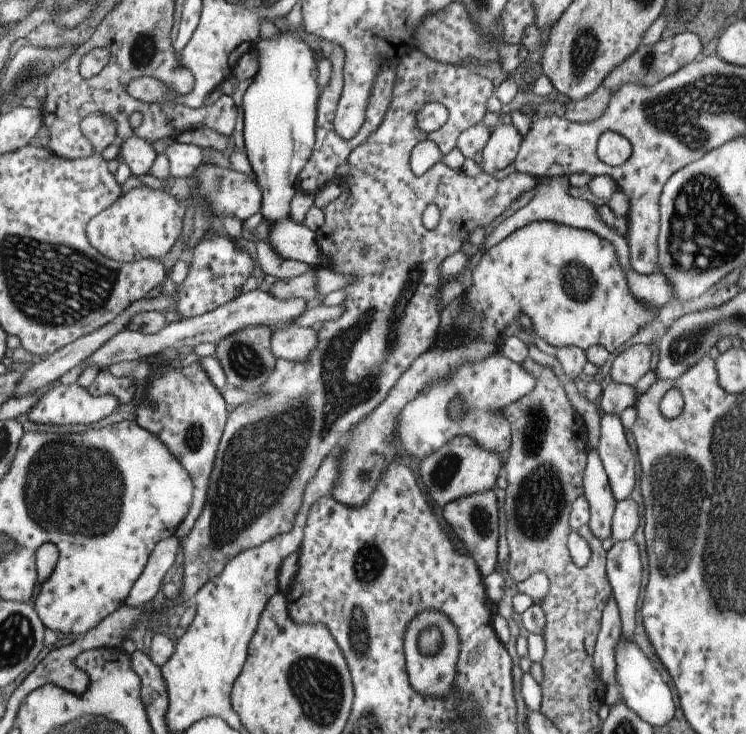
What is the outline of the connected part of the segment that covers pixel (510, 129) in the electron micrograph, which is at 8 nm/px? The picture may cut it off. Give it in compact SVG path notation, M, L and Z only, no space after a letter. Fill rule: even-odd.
M511 124L491 128L490 135L481 151L480 166L483 173L488 175L504 169L517 156L521 135Z

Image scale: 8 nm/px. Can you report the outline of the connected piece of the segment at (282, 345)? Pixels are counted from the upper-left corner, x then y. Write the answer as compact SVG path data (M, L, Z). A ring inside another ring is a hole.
M291 324L284 329L272 330L270 334L270 351L276 359L301 362L309 356L317 341L317 333L310 326Z

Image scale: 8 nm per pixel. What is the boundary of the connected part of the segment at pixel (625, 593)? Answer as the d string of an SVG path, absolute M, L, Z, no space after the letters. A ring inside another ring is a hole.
M633 539L615 541L606 551L606 577L620 616L620 638L631 641L641 588L641 560Z

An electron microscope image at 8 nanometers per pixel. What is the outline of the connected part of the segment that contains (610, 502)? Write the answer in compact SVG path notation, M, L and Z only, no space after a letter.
M587 448L582 489L589 507L589 518L585 525L597 540L605 540L610 536L610 524L616 502L597 451L591 448Z

